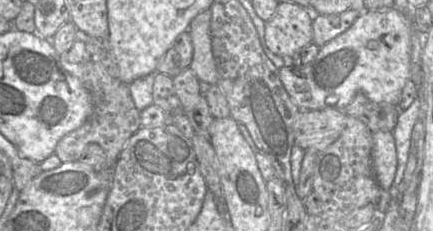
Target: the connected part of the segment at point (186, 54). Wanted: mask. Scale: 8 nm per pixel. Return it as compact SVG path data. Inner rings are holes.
M188 30L177 36L163 59L157 66L157 71L171 77L190 67L193 59L193 44Z

